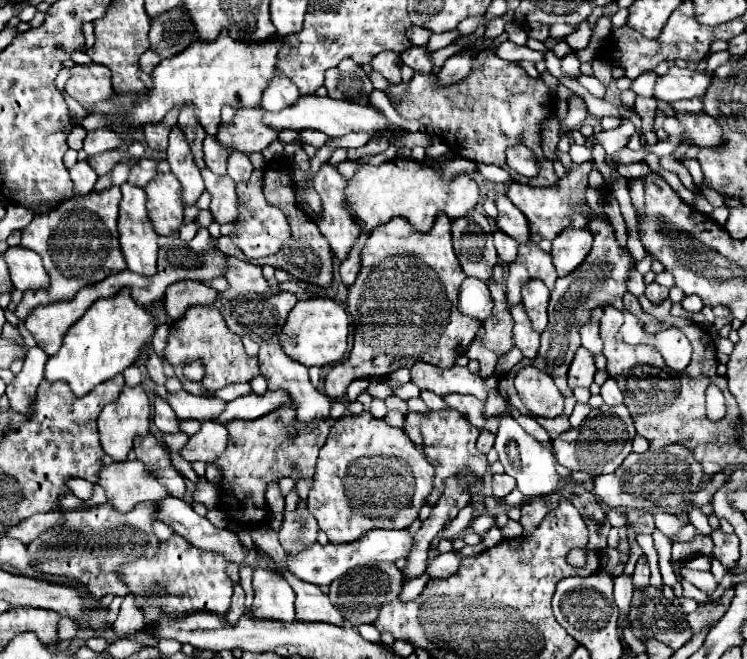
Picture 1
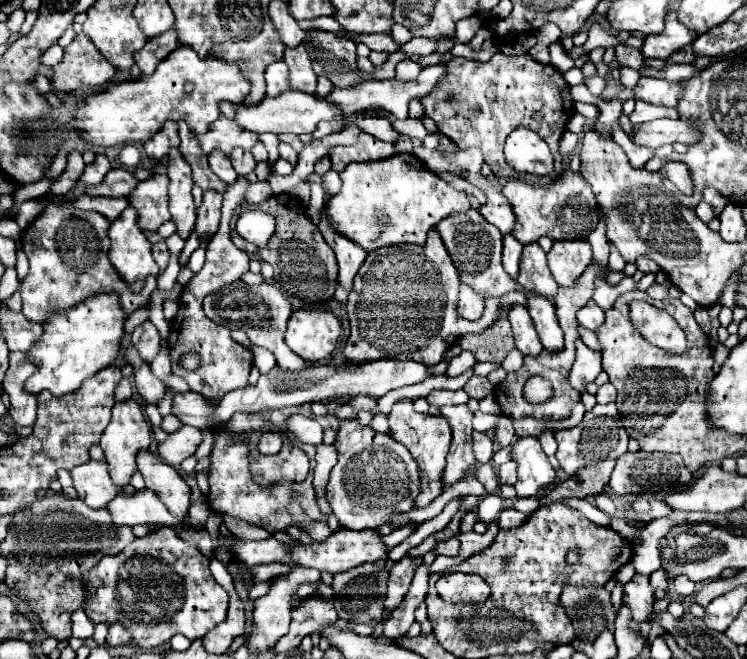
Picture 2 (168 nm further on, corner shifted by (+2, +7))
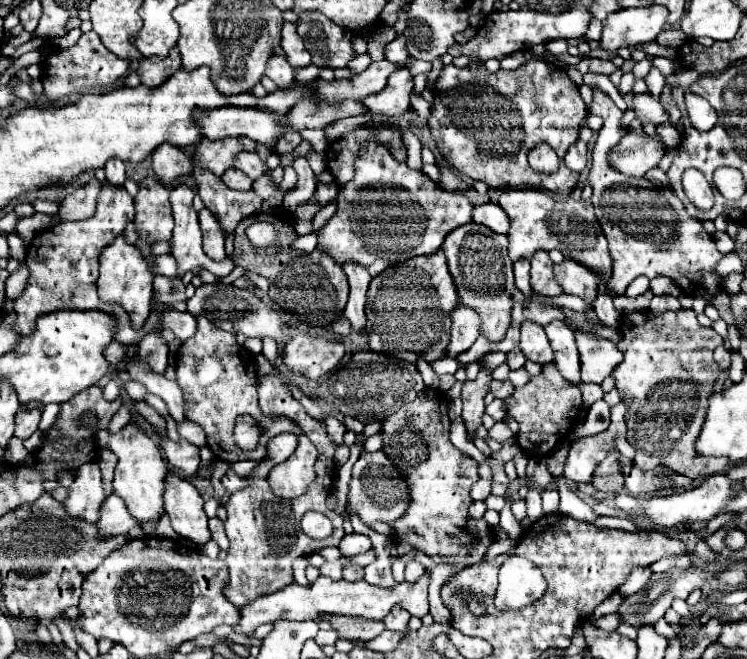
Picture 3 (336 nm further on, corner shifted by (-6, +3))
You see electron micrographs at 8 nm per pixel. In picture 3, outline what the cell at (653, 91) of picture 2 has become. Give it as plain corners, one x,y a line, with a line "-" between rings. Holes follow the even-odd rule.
636,94
634,100
632,100
632,110
636,112
636,118
642,122
642,124
662,124
662,122
668,122
668,112
664,112
662,104
652,96
652,94

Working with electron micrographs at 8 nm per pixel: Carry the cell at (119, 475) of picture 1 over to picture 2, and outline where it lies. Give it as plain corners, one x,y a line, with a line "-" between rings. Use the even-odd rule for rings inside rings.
90,460
82,466
76,466
70,470
74,478
74,488
78,492
78,498
84,500
90,508
106,508
108,502
112,502
118,494
134,494
132,486
116,488
108,474
106,462

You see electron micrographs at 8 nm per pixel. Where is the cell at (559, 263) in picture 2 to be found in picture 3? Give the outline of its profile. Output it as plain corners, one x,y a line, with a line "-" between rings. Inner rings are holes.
566,258
562,264
554,266
554,278
566,294
580,296
588,304
598,296
598,276
574,260

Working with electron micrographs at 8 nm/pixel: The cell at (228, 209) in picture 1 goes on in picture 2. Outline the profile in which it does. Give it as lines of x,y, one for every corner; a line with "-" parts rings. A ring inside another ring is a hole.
212,192
204,196
202,206
196,210
196,232
198,236
212,236
220,224
220,208
222,208
222,194

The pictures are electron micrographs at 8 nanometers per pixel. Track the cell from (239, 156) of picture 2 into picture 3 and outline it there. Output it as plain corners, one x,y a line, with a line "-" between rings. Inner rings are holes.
240,152
234,160
234,168
242,170
246,176
250,176
252,180
260,178
262,174
268,172
266,164
262,162
262,158
256,152

